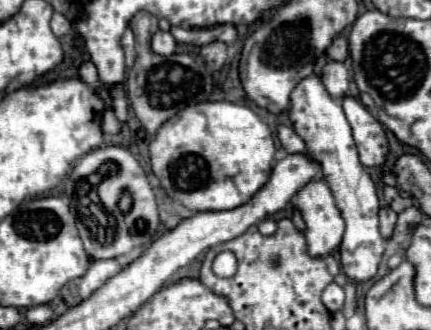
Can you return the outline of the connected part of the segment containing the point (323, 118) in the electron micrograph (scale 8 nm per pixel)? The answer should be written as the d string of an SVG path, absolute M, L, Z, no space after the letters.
M318 75L304 77L290 95L288 119L294 131L304 139L308 147L308 157L322 167L322 177L330 185L336 205L340 207L342 217L346 221L346 231L340 243L342 273L356 283L372 279L378 271L384 253L384 237L378 231L380 203L376 195L376 185L358 159L350 125L346 121L346 115L342 113L340 101L330 97Z

